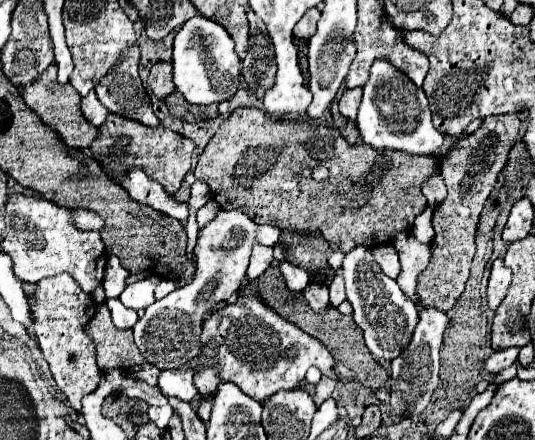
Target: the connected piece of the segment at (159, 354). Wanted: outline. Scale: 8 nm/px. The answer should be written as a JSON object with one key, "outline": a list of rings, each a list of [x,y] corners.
{"outline":[[[237,209],[219,211],[217,217],[199,231],[195,245],[197,271],[193,281],[149,305],[145,315],[133,327],[135,343],[141,355],[145,355],[145,359],[157,369],[179,369],[187,365],[199,353],[199,335],[205,315],[209,315],[215,307],[221,307],[219,303],[237,295],[237,289],[247,273],[253,243],[275,245],[279,241],[279,233],[281,231],[277,227],[257,225]]]}

